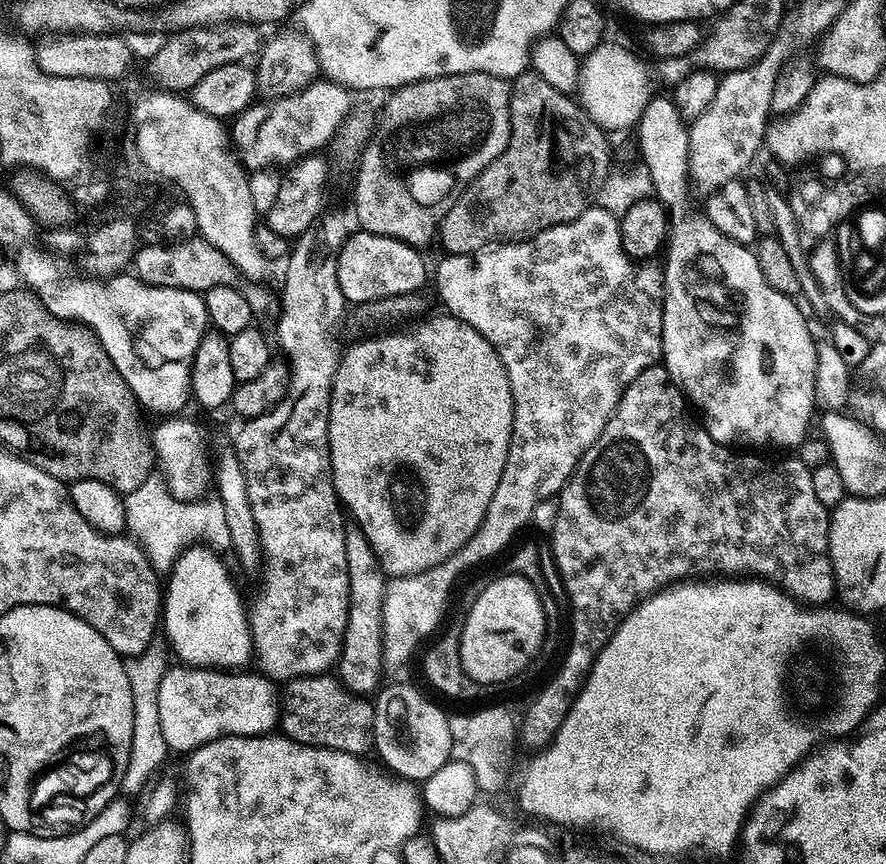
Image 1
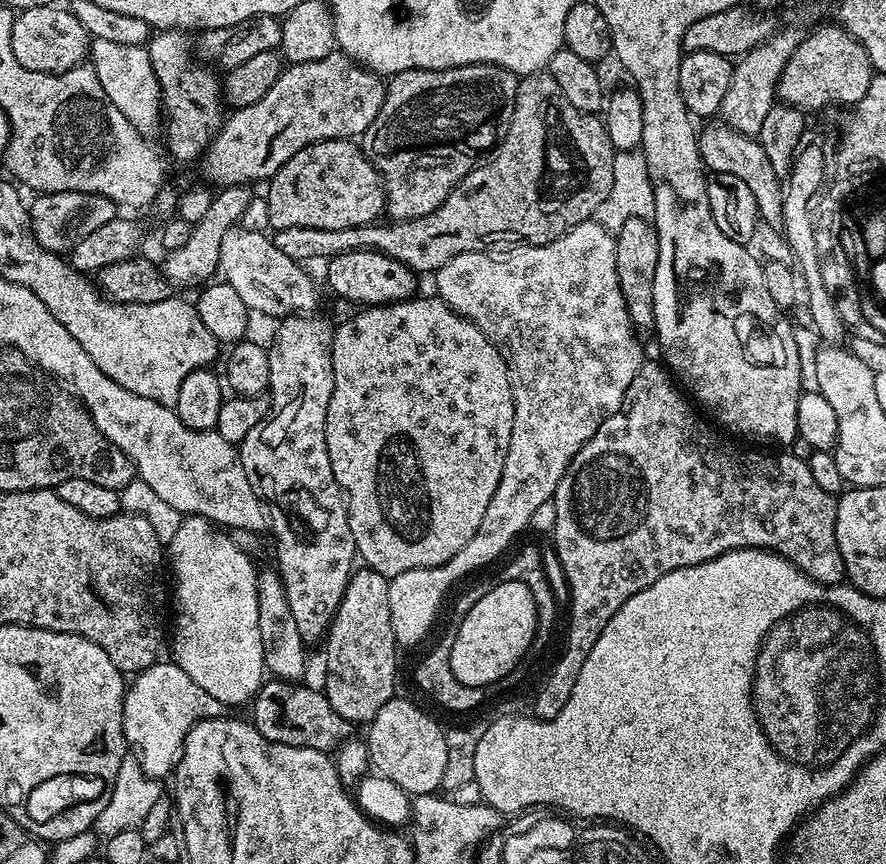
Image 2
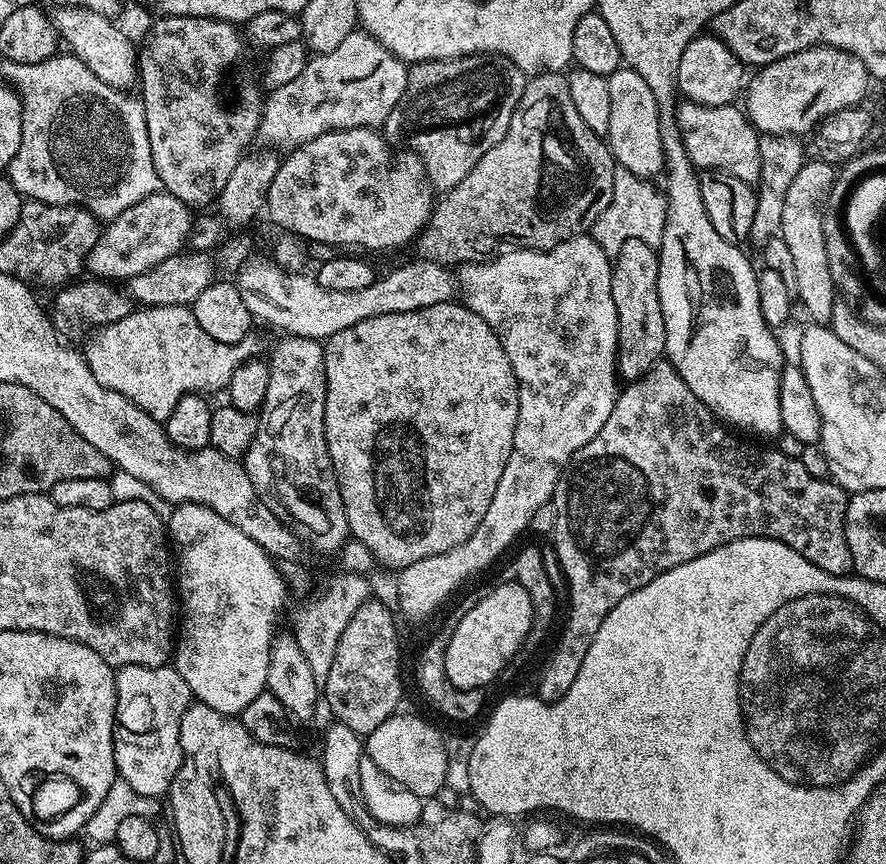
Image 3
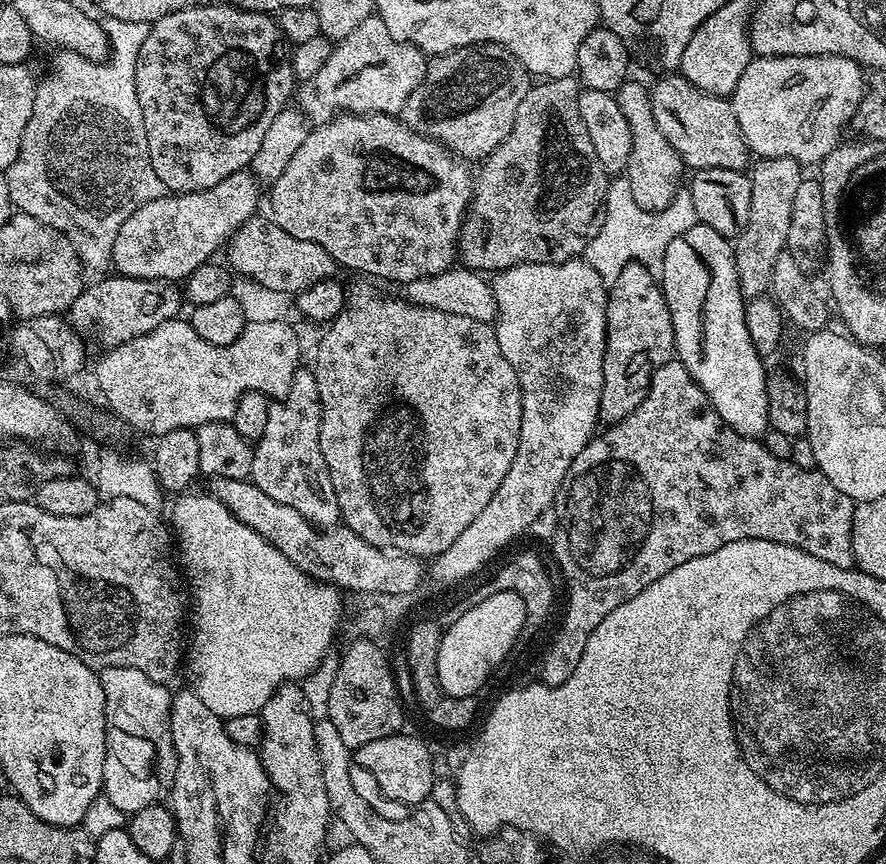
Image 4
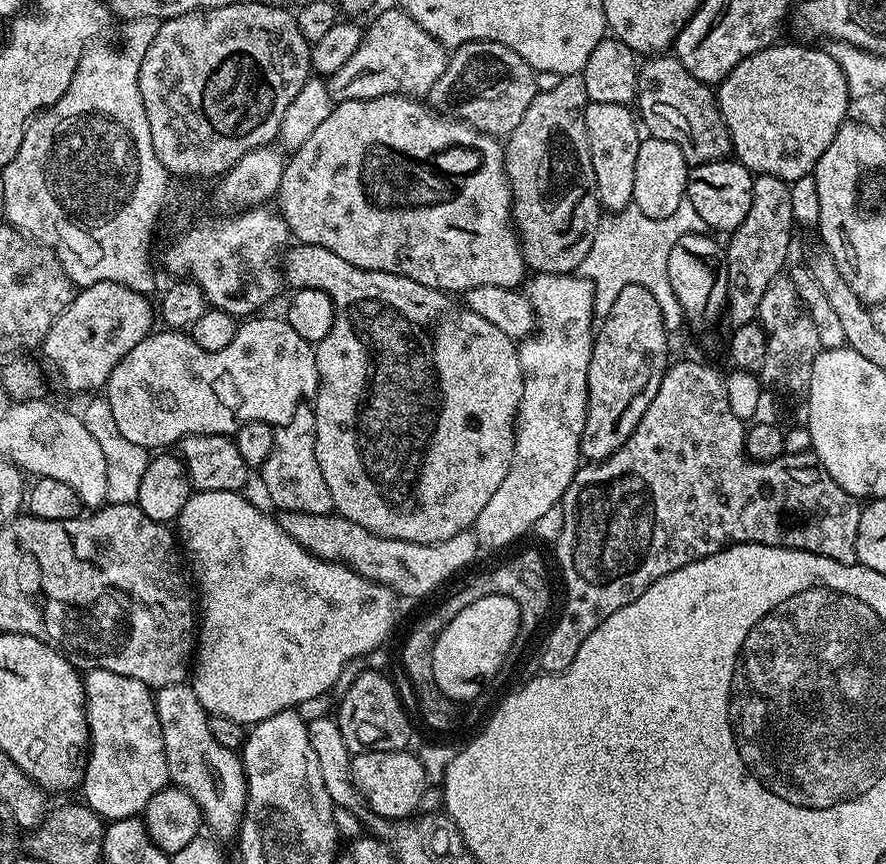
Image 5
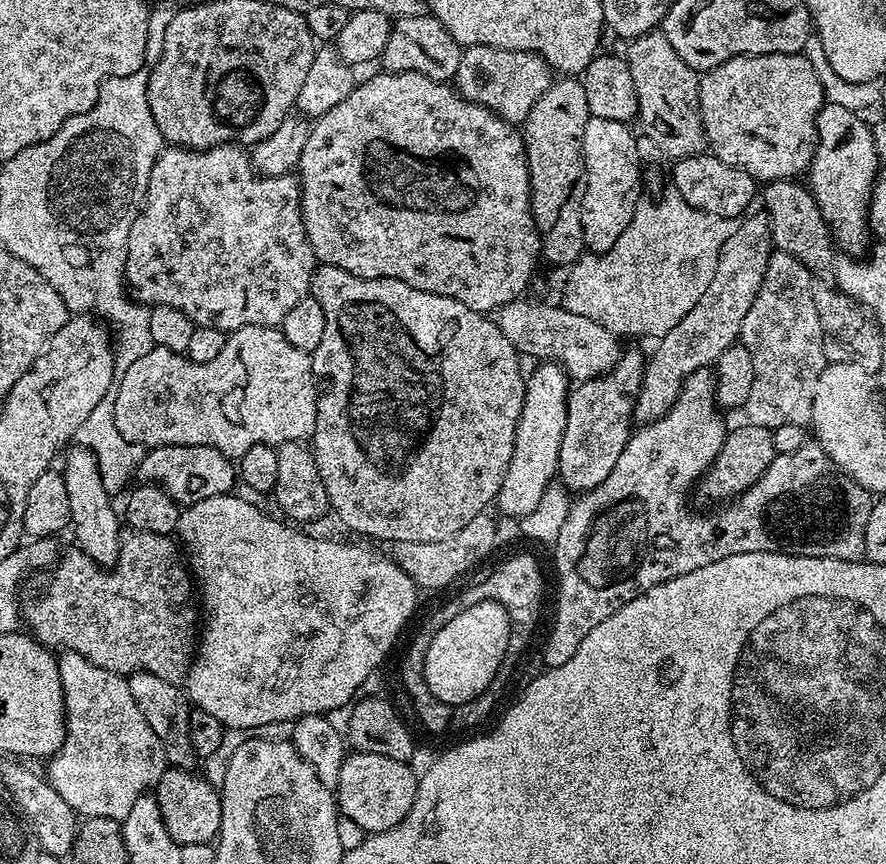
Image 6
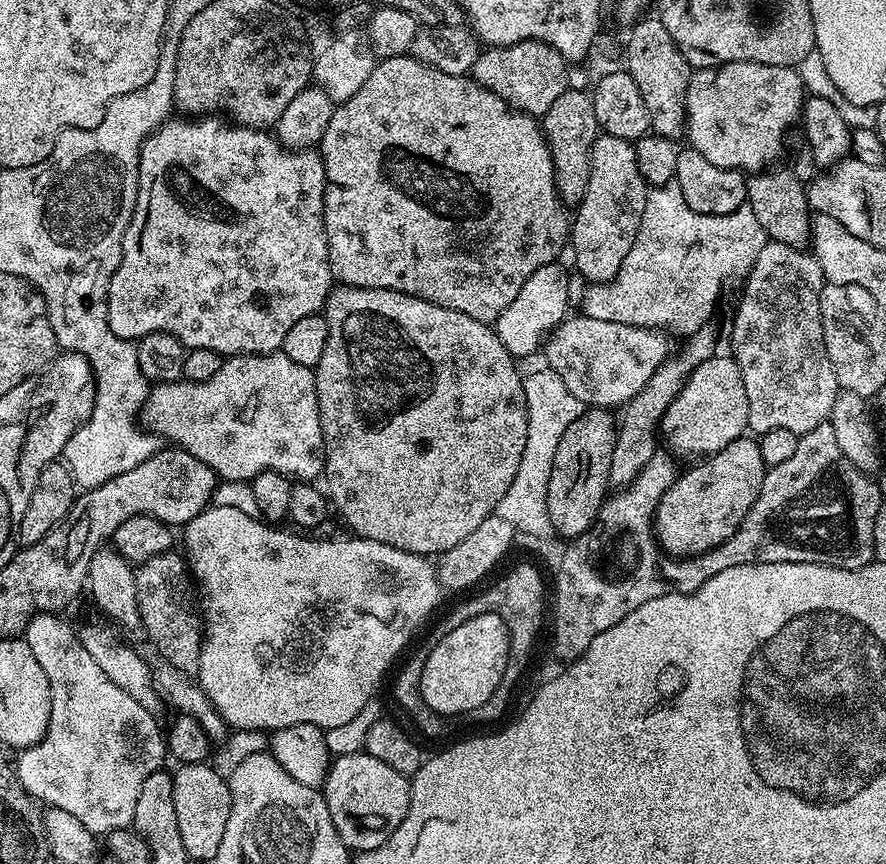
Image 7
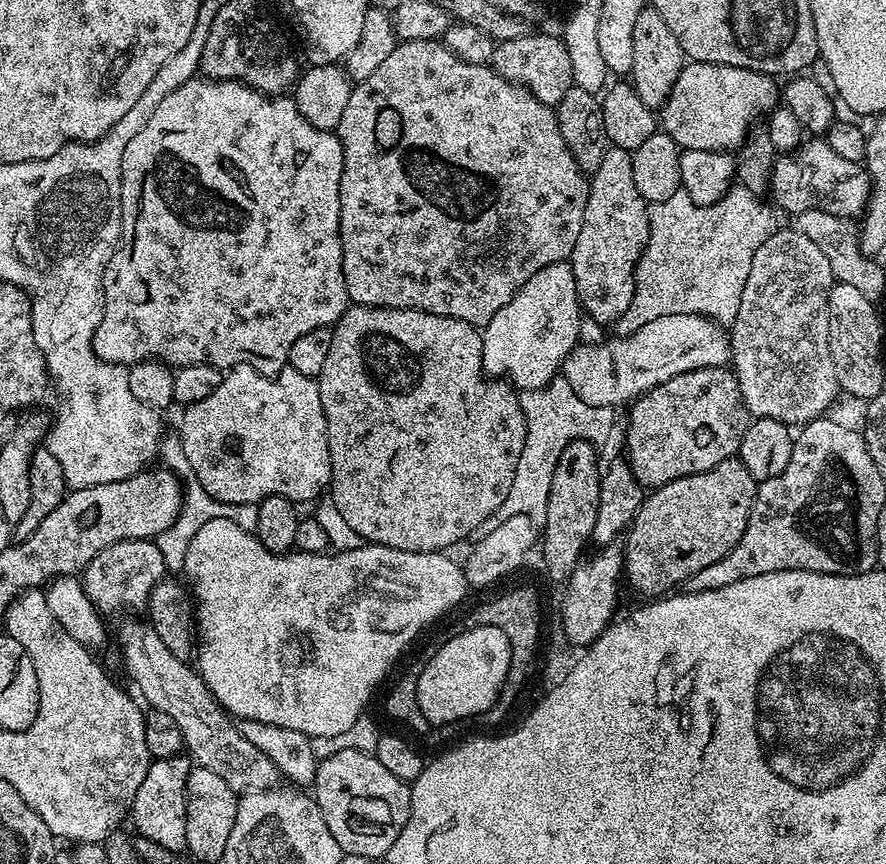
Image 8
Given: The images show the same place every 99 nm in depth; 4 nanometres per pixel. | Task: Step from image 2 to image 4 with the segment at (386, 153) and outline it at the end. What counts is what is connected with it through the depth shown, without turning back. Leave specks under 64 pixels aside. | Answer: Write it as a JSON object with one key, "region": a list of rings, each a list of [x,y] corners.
{"region":[[[471,44],[469,48],[459,48],[447,52],[445,56],[434,56],[428,60],[428,68],[424,71],[422,82],[406,98],[406,106],[399,113],[404,125],[418,134],[428,136],[443,144],[449,152],[465,162],[482,162],[499,144],[514,126],[514,118],[518,114],[518,106],[522,106],[522,98],[526,98],[530,87],[530,74],[500,44]]]}

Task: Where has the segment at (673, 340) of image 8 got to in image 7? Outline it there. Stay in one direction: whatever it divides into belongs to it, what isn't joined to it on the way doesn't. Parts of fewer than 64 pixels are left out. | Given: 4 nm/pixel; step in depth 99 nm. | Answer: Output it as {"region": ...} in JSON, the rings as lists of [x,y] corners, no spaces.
{"region":[[[583,314],[569,315],[542,348],[547,367],[588,408],[619,409],[650,382],[654,370],[670,355],[669,337],[659,328],[639,328],[622,322],[601,322]]]}

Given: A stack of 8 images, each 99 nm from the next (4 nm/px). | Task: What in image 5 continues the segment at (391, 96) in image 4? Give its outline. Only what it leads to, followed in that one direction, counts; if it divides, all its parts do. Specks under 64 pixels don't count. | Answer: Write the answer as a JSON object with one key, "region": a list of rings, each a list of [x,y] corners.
{"region":[[[395,6],[379,12],[371,17],[372,25],[364,28],[358,50],[354,50],[354,54],[343,63],[342,70],[327,77],[328,92],[333,101],[398,95],[424,98],[442,76],[442,70],[446,70],[449,49],[426,34],[410,14]]]}

